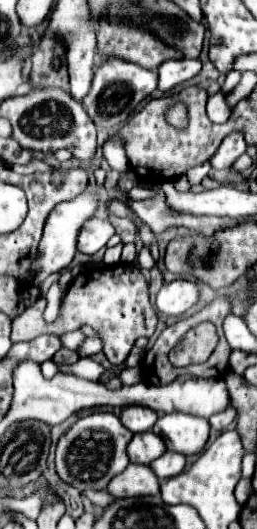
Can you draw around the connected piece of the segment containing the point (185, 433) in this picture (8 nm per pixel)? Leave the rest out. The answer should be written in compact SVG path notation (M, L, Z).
M172 412L158 418L152 430L166 440L168 450L180 452L184 456L194 456L194 454L200 454L208 442L210 424L208 420L198 416Z

